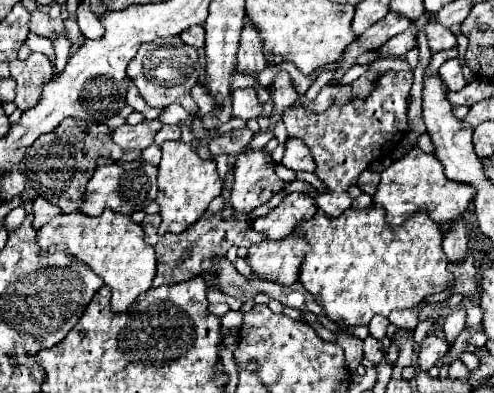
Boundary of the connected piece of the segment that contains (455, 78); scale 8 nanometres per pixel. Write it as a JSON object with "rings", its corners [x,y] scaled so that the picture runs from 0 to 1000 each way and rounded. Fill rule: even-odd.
{"rings":[[[927,148],[903,153],[903,158],[891,168],[887,188],[891,188],[891,198],[899,204],[899,214],[903,214],[907,229],[927,234],[927,229],[935,229],[935,224],[947,214],[943,198],[939,198],[939,188],[935,188],[935,163],[931,163]]]}

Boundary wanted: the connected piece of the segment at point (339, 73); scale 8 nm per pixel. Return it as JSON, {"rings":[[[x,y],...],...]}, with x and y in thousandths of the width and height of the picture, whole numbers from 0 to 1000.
{"rings":[[[785,36],[781,46],[765,51],[753,71],[745,71],[733,92],[721,97],[721,107],[713,107],[713,117],[704,117],[704,127],[696,127],[696,148],[688,148],[688,158],[680,158],[676,173],[676,198],[668,214],[684,214],[688,198],[700,188],[704,173],[713,173],[721,163],[721,148],[745,127],[757,127],[761,117],[769,122],[785,97],[818,81],[834,56],[810,36]]]}

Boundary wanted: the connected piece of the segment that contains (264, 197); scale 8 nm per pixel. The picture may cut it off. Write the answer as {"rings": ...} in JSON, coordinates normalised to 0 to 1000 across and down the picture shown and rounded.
{"rings":[[[498,382],[478,402],[466,524],[482,545],[506,545],[543,514],[575,463],[555,443],[551,397],[534,382]]]}

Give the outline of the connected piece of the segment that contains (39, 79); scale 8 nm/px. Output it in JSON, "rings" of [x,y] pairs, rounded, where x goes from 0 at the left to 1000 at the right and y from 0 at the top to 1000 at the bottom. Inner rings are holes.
{"rings":[[[65,132],[53,153],[24,153],[20,188],[36,214],[28,260],[45,285],[53,285],[77,265],[81,229],[105,198],[109,173],[89,137]]]}

